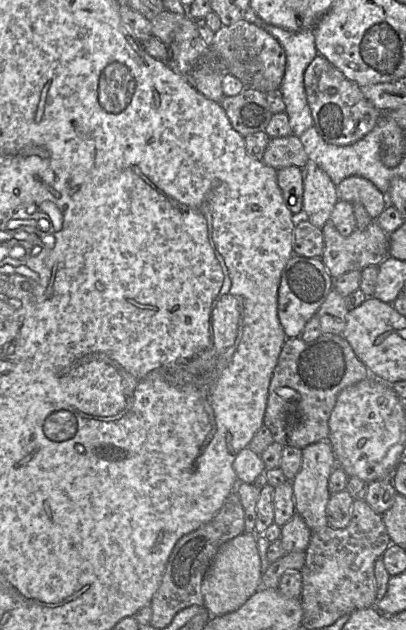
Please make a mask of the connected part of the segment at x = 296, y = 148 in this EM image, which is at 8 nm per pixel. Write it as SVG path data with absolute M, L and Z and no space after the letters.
M294 134L270 138L261 161L275 170L288 166L304 168L309 158L299 137Z

